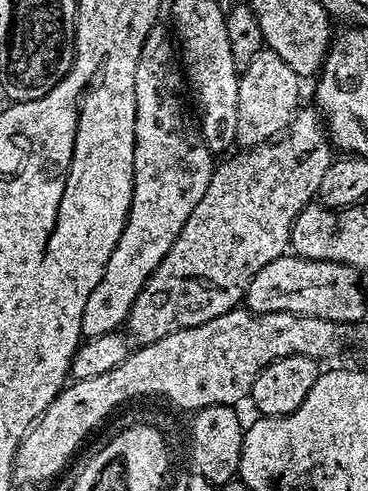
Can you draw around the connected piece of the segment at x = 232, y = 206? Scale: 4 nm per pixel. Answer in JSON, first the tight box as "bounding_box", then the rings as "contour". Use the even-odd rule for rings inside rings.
{"bounding_box":[129,107,332,345],"contour":[[[299,107],[288,131],[281,138],[239,151],[239,156],[231,155],[215,167],[208,190],[204,190],[204,198],[196,202],[196,210],[192,210],[188,222],[184,222],[184,230],[180,230],[172,250],[168,250],[132,306],[129,335],[135,341],[138,339],[139,345],[151,344],[168,334],[176,334],[176,330],[200,326],[212,322],[212,318],[220,318],[225,312],[234,311],[243,303],[252,278],[256,278],[268,262],[287,255],[290,227],[317,197],[320,182],[332,159],[332,145],[319,109],[309,107]]]}

